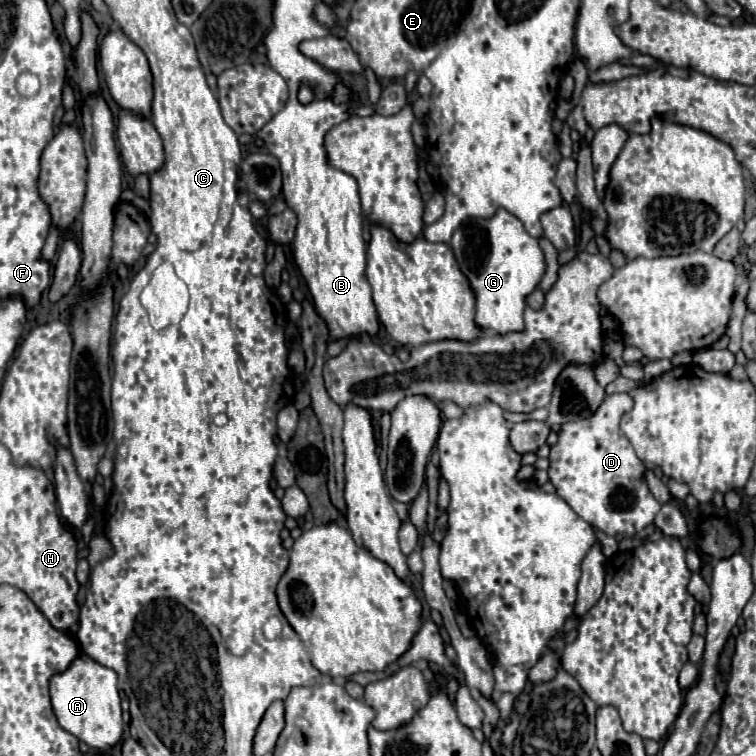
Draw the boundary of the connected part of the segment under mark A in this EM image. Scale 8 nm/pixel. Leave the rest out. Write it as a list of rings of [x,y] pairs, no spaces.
[[[77,657],[73,665],[59,675],[51,677],[51,703],[59,725],[87,743],[91,749],[109,753],[123,737],[121,701],[117,691],[117,673],[97,665],[91,657]]]

